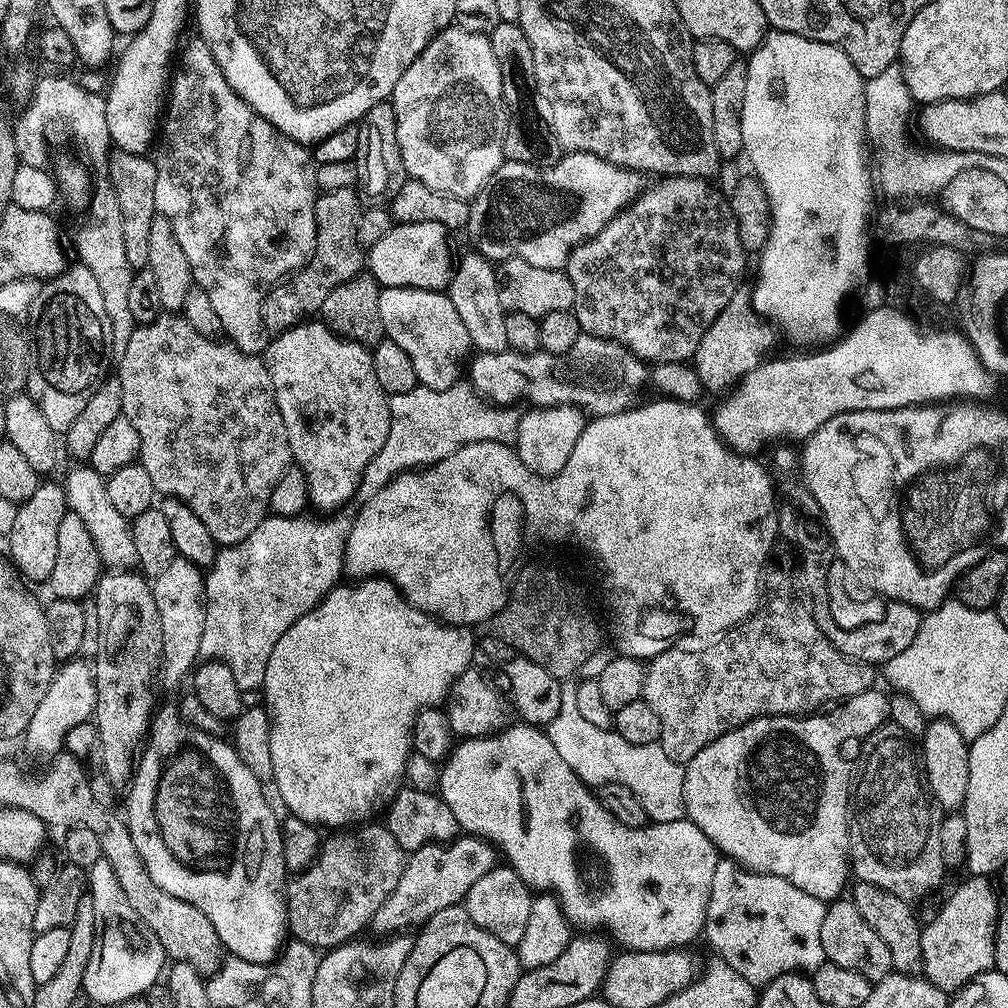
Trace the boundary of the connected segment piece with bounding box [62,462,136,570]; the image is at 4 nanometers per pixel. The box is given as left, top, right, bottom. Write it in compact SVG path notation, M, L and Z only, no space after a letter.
M87 463L76 464L68 472L68 477L62 480L68 510L78 514L82 522L86 522L86 528L90 530L90 536L94 538L98 546L101 565L108 570L128 570L136 564L134 554L134 538L132 537L132 526L129 517L118 514L117 508L110 502L108 493L108 481L99 476Z

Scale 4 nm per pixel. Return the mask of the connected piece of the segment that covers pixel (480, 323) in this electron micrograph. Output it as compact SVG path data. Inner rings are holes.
M468 250L468 253L461 260L459 257L450 281L450 295L454 302L454 310L458 310L458 315L462 317L462 323L466 325L466 330L470 330L473 349L480 352L502 352L508 348L506 326L504 325L506 309L500 301L500 284L496 281L496 268L493 261L487 260L475 250Z

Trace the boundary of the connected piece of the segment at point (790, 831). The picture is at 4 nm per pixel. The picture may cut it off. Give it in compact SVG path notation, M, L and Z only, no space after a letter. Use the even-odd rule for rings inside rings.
M873 690L870 692L863 692L862 694L858 694L857 696L851 696L849 700L843 705L844 707L844 716L842 716L842 726L838 726L838 722L836 719L831 716L831 714L809 714L806 716L763 716L762 718L754 718L750 722L746 722L742 726L738 726L734 730L730 730L726 734L722 734L722 738L714 738L714 742L710 742L710 746L702 746L702 750L698 750L698 754L694 754L694 758L690 758L687 762L687 765L684 769L685 772L685 786L684 786L684 810L687 816L687 819L691 820L694 826L698 826L698 830L702 830L702 834L706 834L706 838L710 838L710 842L714 842L714 846L716 847L717 852L723 854L727 859L734 860L737 863L745 866L752 872L761 872L762 875L776 875L778 878L784 878L787 882L793 883L794 886L798 887L800 890L806 891L806 893L813 895L814 898L818 898L825 902L831 902L837 897L841 895L840 892L844 888L844 883L849 883L850 880L850 861L848 859L848 809L850 807L850 789L854 783L854 764L853 761L849 761L847 753L838 754L838 742L842 740L842 738L850 738L852 736L852 732L854 732L854 738L857 742L863 741L864 737L870 735L875 728L878 726L882 726L883 724L889 723L888 719L888 696L885 693L880 693L880 690ZM806 744L816 752L816 756L820 756L820 762L828 768L828 774L826 774L826 796L824 794L820 794L818 796L818 792L812 792L812 790L818 790L818 788L814 788L816 784L812 782L812 778L808 778L808 780L804 780L804 754L806 754Z

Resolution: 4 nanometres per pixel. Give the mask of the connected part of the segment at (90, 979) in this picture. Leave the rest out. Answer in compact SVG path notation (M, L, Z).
M99 860L94 862L92 868L87 869L86 890L94 902L96 945L90 954L90 962L86 962L83 995L88 995L96 1004L112 1004L112 1006L119 1006L127 1000L143 997L148 989L161 979L165 971L166 957L162 950L162 942L158 942L150 926L146 926L146 922L142 922L142 918L138 918L138 913L130 906L122 886L118 886L118 878L114 875L114 870L110 870L110 862Z

